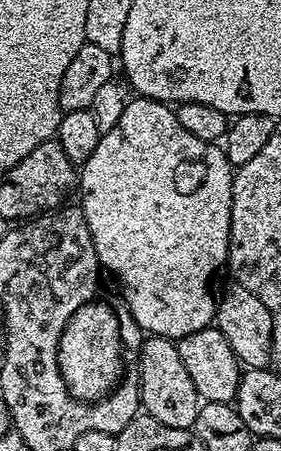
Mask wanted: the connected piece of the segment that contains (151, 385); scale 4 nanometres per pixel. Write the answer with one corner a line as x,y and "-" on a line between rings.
148,337
139,350
139,400
142,409
153,420
169,428
191,430
194,427
201,399
193,380
181,360
178,345
170,338

